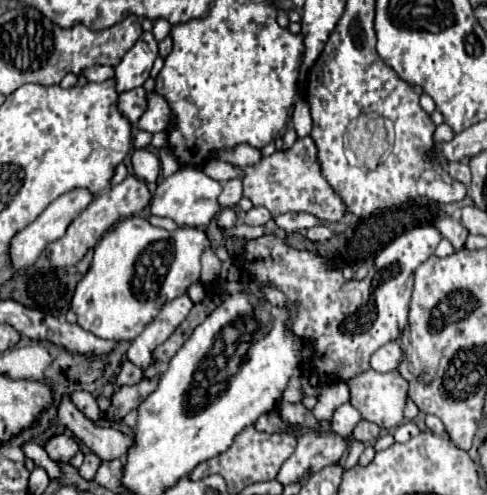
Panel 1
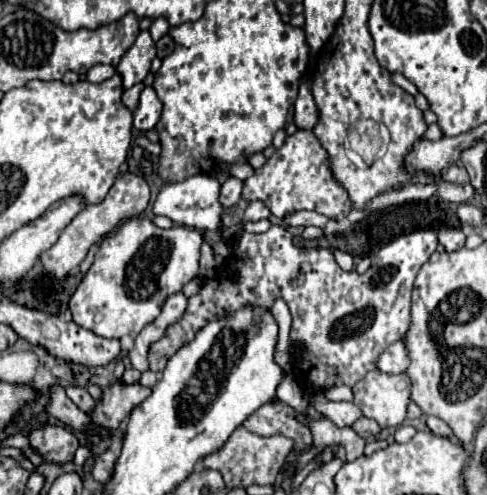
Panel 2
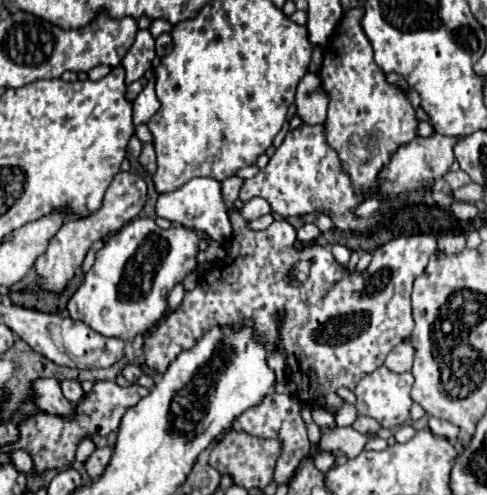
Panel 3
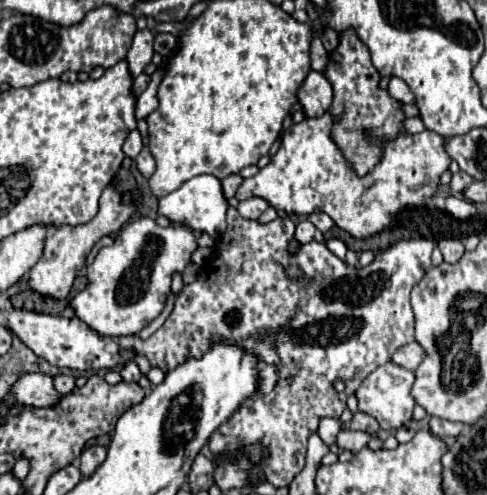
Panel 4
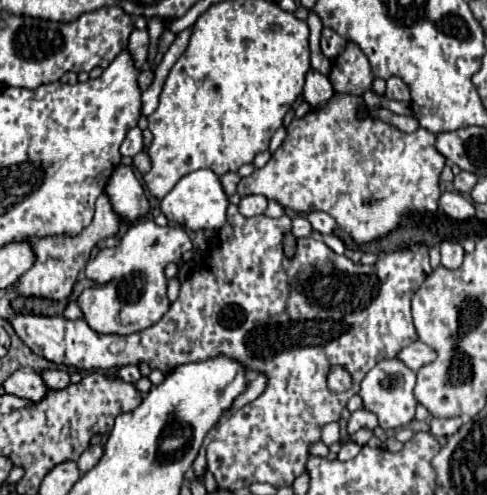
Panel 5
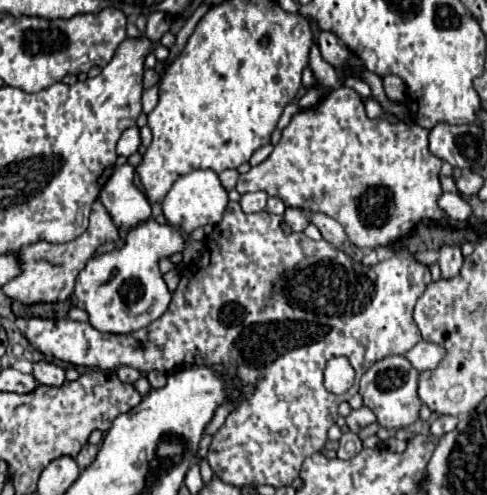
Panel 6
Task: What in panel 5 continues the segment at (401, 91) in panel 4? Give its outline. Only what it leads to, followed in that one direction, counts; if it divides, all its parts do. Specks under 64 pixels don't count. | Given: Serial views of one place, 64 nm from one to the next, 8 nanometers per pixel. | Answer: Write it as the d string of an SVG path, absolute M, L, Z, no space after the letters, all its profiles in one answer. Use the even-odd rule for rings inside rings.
M390 76L390 78L386 80L386 98L390 98L390 100L410 102L408 86L406 86L398 76Z

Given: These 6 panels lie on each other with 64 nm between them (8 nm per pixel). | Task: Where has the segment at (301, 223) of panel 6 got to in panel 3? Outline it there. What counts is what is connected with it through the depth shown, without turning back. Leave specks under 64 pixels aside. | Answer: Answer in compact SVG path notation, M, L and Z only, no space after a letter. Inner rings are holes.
M304 224L302 228L298 228L298 240L300 242L312 242L318 234L320 234L320 230L314 224Z

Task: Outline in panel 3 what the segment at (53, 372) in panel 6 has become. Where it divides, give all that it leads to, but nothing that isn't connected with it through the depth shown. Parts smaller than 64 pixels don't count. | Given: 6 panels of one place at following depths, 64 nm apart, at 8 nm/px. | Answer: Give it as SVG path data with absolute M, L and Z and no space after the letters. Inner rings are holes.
M62 380L60 382L60 388L62 388L62 394L72 402L72 404L78 404L84 396L84 390L80 386L80 382L76 380Z

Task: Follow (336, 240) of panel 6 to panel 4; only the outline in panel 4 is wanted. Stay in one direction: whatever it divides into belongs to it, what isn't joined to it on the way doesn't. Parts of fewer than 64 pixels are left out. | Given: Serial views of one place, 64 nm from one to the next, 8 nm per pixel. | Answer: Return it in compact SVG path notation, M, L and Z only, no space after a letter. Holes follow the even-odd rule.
M314 212L314 214L310 214L310 222L312 222L320 232L328 232L328 230L334 226L332 218L330 218L328 214L324 214L324 212Z

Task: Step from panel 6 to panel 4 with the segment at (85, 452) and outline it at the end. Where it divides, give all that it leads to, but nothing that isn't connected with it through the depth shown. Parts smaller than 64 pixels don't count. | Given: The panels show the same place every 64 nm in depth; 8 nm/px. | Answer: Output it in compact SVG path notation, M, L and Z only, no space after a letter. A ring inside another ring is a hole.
M94 444L90 448L86 448L80 456L80 472L82 476L90 476L106 458L106 448L100 444Z

